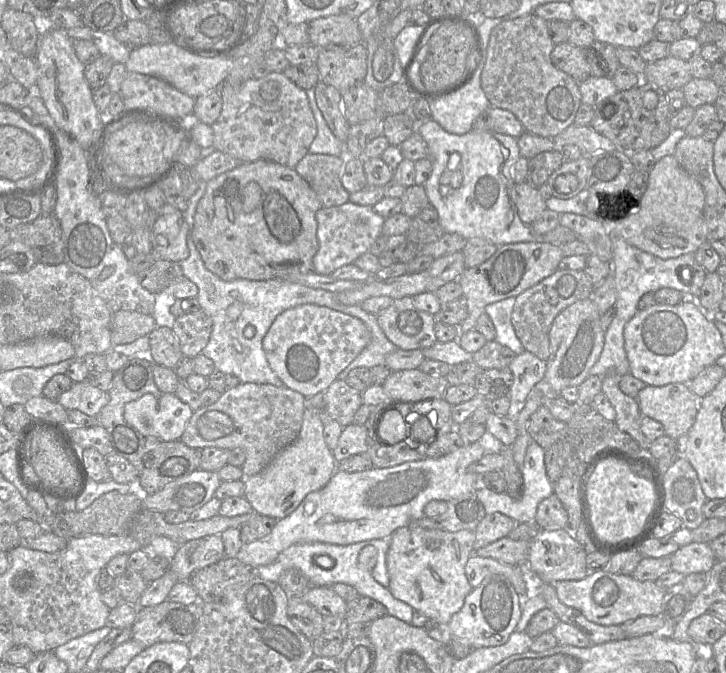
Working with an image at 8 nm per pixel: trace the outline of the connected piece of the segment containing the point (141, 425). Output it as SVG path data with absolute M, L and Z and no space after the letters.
M163 393L158 399L146 394L126 405L124 418L141 434L167 442L181 438L193 412L175 393Z

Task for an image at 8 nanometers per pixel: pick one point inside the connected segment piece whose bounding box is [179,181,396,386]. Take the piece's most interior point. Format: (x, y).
(241, 310)

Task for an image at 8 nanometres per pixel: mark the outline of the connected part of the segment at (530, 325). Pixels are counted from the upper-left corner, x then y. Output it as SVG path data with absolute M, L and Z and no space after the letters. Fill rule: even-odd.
M558 269L519 294L513 307L511 322L524 349L546 362L550 354L549 332L554 319L573 303L590 298L595 287L584 270Z

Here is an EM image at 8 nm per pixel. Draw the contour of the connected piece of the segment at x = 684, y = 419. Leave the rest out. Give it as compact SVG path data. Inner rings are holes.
M685 383L646 385L636 397L642 416L660 422L665 435L676 440L682 440L693 426L700 399Z

